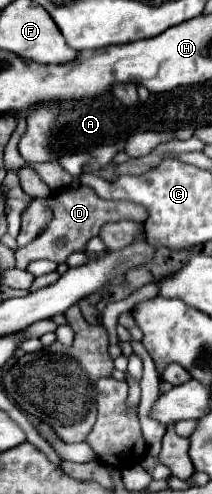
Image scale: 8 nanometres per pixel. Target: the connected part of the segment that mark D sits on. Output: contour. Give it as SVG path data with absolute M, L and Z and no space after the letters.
M80 185L78 189L52 193L46 199L46 203L52 209L52 219L44 227L44 231L40 231L40 235L36 239L32 239L26 247L16 251L16 267L18 269L26 269L28 263L36 261L36 259L50 259L54 263L64 263L70 253L84 251L86 243L94 235L100 233L102 225L124 221L124 219L132 219L132 221L144 223L146 217L148 217L146 209L142 205L138 207L132 201L106 201L106 199L100 199L94 193L94 189L88 187L88 185Z

